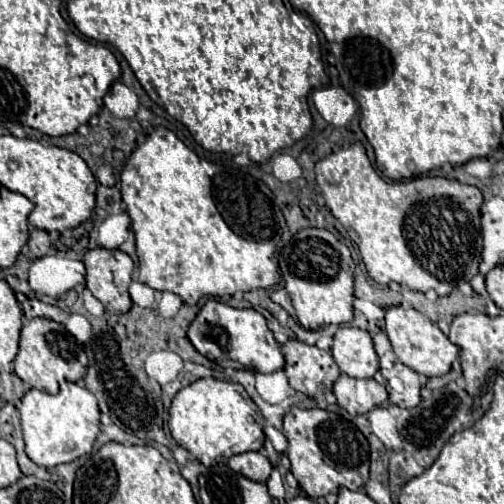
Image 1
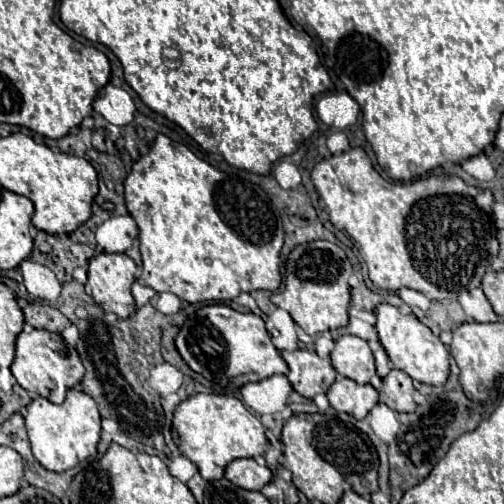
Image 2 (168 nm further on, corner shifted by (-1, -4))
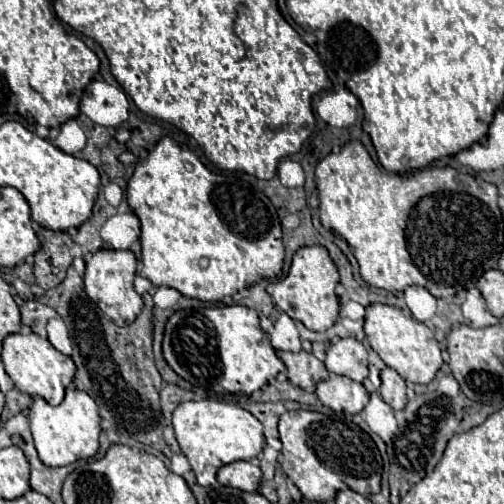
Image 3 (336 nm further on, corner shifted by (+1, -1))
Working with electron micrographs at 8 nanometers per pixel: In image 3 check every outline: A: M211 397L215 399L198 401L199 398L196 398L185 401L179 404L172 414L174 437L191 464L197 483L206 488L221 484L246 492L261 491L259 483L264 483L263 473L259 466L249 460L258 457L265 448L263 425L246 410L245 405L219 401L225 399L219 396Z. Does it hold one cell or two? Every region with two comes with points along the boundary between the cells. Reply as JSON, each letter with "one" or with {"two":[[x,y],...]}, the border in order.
{"A":{"two":[[248,460],[233,460],[223,464],[215,475],[217,483]]}}

